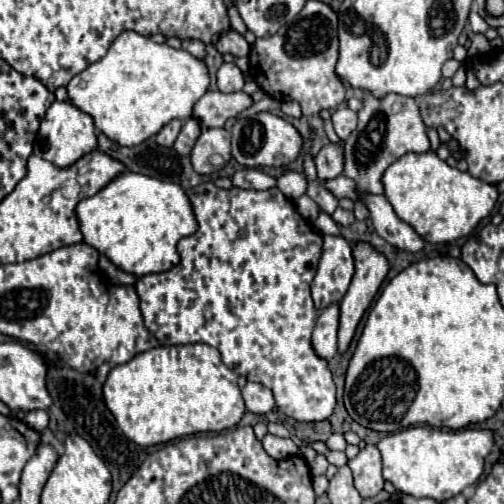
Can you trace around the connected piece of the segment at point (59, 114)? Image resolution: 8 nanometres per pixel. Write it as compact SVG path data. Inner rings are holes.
M53 102L51 108L47 110L43 122L41 122L33 154L41 156L43 160L49 160L57 168L69 168L81 156L85 156L93 150L97 150L97 136L95 136L93 118L89 114L83 114L71 102Z

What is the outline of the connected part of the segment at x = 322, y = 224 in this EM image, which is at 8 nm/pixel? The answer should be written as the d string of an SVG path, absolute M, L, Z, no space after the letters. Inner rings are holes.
M321 214L317 220L315 220L315 226L321 230L321 232L325 232L325 234L337 234L339 230L335 230L335 222L331 222L331 218L327 216L327 214Z

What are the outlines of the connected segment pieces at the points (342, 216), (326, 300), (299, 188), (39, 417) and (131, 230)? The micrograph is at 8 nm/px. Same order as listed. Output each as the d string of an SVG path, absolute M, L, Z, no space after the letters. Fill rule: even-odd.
M337 208L337 210L333 212L333 220L335 220L337 224L341 224L341 226L351 226L351 224L355 222L355 216L353 216L353 212L349 212L349 210Z
M341 236L323 238L323 256L315 280L311 284L311 296L317 310L327 308L333 302L341 302L349 282L353 278L353 254L351 246Z
M287 170L277 176L277 188L291 200L297 200L307 192L307 176L295 170Z
M33 410L27 413L23 421L38 432L43 431L49 424L49 415L44 410Z
M121 172L95 196L83 198L75 212L83 242L137 278L177 266L177 242L197 230L189 198L181 186L135 172Z

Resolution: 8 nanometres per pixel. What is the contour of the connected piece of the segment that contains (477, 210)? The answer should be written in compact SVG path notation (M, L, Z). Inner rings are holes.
M435 152L403 154L403 158L395 160L385 170L383 188L385 188L385 198L391 202L395 214L403 222L407 222L425 242L431 242L431 244L453 242L457 238L467 236L481 222L481 218L485 218L497 204L497 188L493 184L487 184L479 178L473 178L469 172L461 172L457 168L451 168Z

